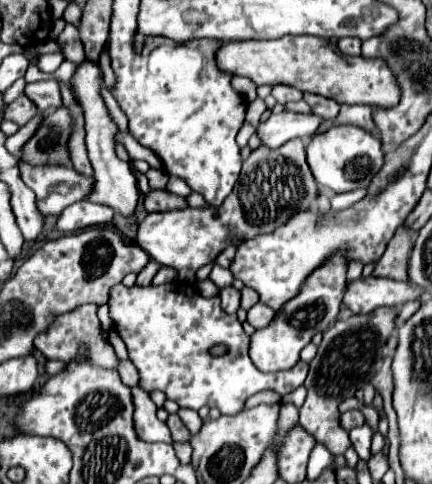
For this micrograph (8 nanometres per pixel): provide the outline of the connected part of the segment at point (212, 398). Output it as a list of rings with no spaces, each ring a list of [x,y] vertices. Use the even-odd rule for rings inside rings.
[[[173,281],[157,287],[126,287],[119,283],[109,291],[107,305],[113,329],[127,345],[129,359],[139,371],[139,387],[163,391],[179,407],[197,411],[207,405],[217,407],[223,415],[237,415],[251,395],[271,389],[285,397],[303,385],[307,377],[309,365],[303,361],[291,367],[291,371],[259,371],[249,359],[249,337],[237,315],[227,315],[219,305],[219,297],[207,299],[193,285]],[[217,343],[225,343],[229,353],[223,357],[209,355],[209,349]]]

